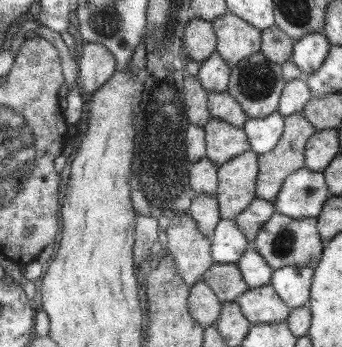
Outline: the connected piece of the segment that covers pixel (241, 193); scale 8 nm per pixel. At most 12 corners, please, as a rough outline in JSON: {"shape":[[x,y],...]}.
{"shape":[[257,154],[218,167],[221,220],[234,220],[255,199]]}

